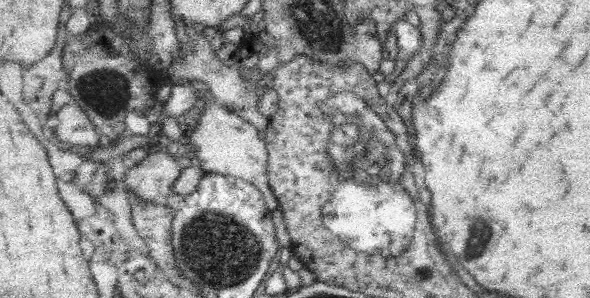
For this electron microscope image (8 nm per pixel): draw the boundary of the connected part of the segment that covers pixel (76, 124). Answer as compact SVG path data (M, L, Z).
M75 102L65 104L57 113L56 137L67 145L101 146L105 139L91 118Z

